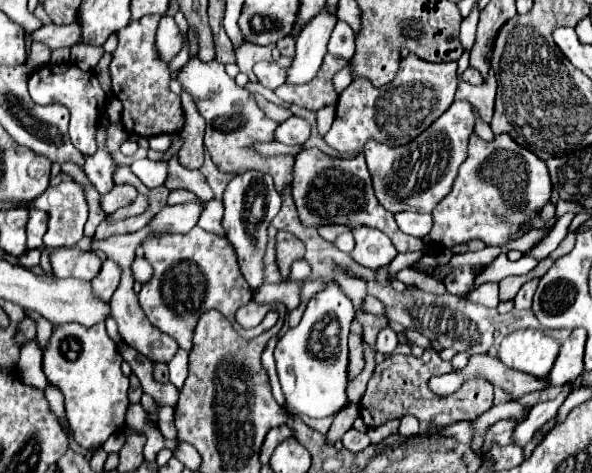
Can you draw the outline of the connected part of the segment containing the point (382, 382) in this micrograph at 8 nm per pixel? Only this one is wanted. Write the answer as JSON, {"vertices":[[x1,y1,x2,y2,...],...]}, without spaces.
{"vertices":[[425,350,421,358,415,358,413,354,409,356,385,356,385,360,375,368,367,390,361,398,361,418,365,426,377,428,383,426,385,422,401,416,415,416,421,424,441,424,447,426,451,422,461,422,461,420,473,420,487,412,493,406,493,386,485,378,471,378,467,380,457,392,449,396,437,396,429,390,427,380,431,376,441,376,449,374,455,370,449,362,441,360,441,356,435,350]]}

